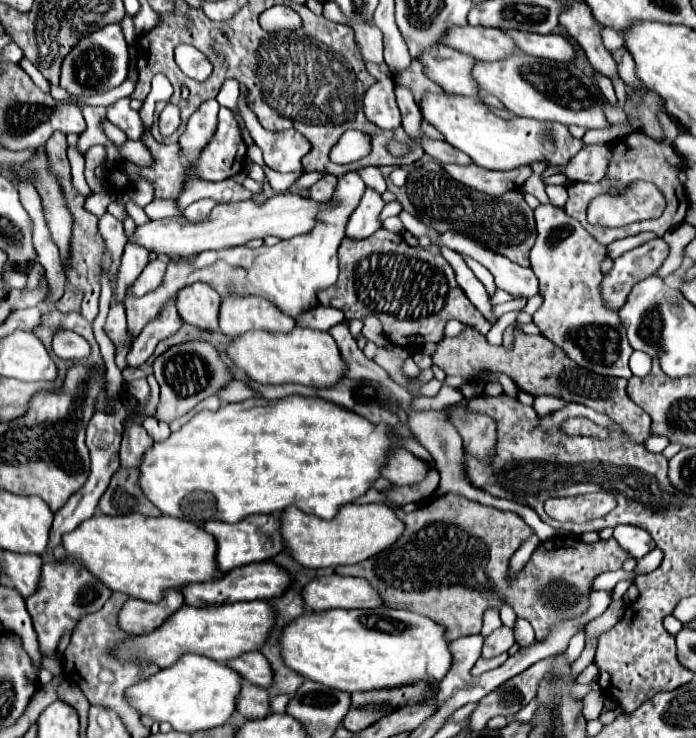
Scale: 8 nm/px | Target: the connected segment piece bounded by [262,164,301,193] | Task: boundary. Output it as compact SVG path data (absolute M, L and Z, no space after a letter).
M265 164L262 166L262 169L266 180L277 193L285 192L301 176L299 173L280 173L272 170Z

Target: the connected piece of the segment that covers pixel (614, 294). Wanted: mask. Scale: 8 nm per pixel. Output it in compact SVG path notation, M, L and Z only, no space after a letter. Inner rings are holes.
M657 238L615 258L613 268L605 274L601 282L601 298L605 308L617 312L625 304L631 286L655 274L665 262L667 254L669 244L663 238Z

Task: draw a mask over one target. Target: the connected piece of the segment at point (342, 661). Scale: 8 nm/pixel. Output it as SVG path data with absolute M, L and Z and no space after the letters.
M371 608L371 610L325 610L321 614L307 612L287 624L279 638L281 656L287 668L299 672L307 680L319 682L327 688L355 692L355 690L375 690L375 688L393 688L409 682L441 682L449 672L449 642L443 636L443 628L437 622L413 614L409 610L393 608Z

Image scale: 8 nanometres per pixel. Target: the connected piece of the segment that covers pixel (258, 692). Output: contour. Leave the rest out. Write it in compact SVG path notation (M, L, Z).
M243 682L237 700L237 712L245 718L265 718L269 714L269 694L265 688Z

